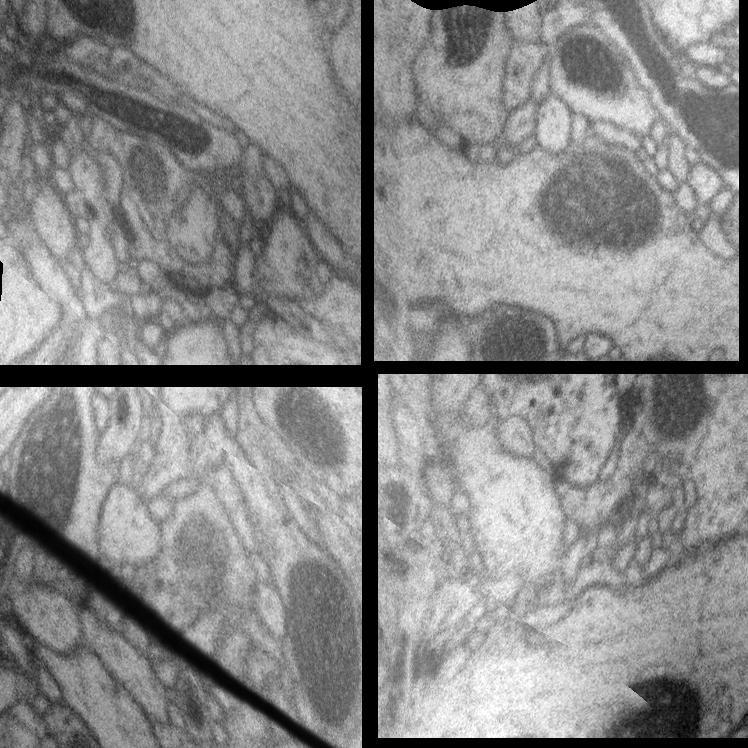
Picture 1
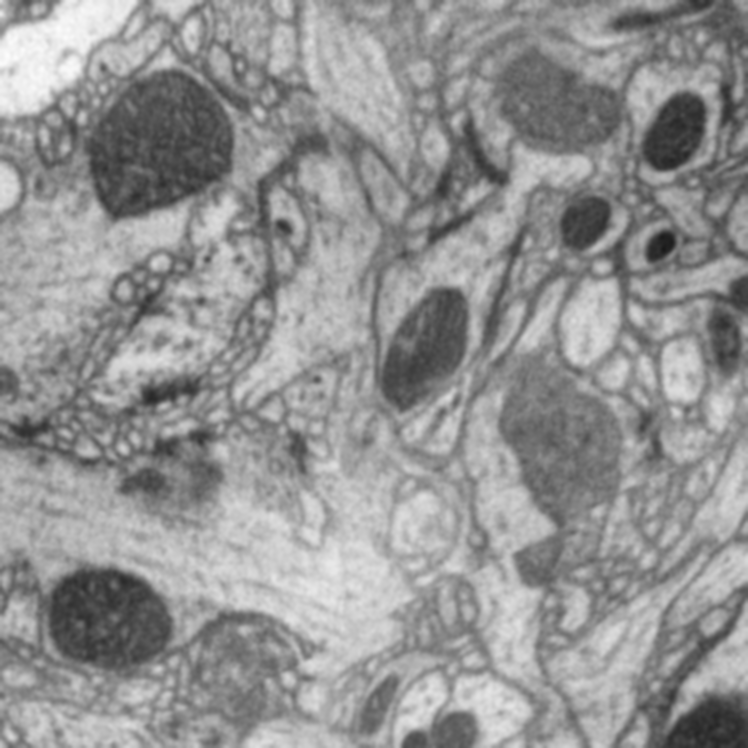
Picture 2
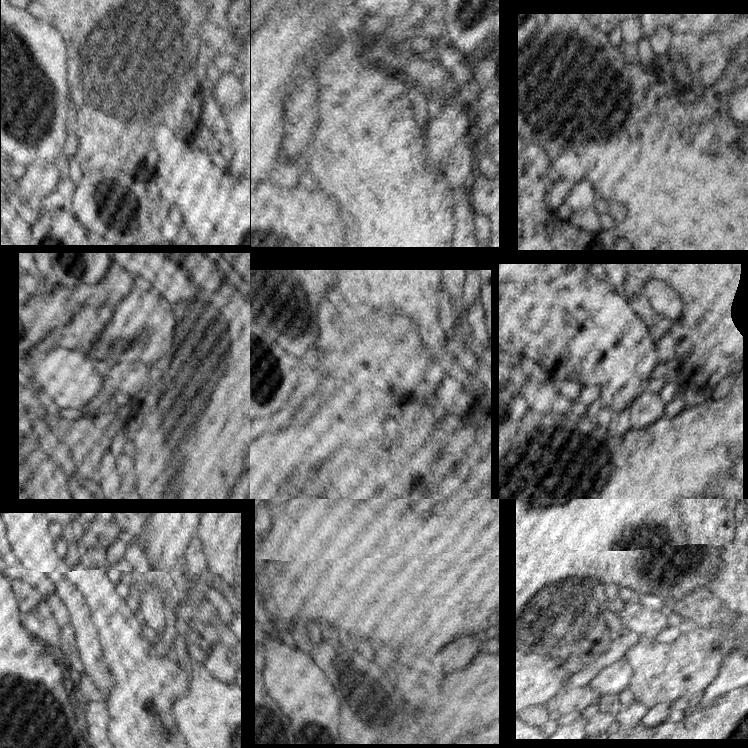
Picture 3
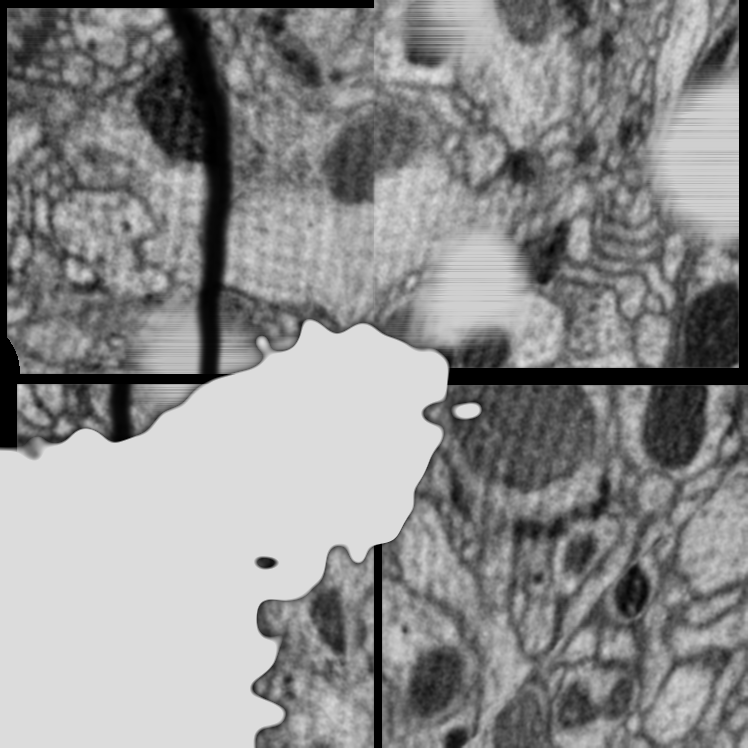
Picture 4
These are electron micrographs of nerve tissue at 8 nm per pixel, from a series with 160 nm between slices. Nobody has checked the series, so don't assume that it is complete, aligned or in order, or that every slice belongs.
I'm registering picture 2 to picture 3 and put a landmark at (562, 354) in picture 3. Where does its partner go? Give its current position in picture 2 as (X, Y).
(155, 384)

